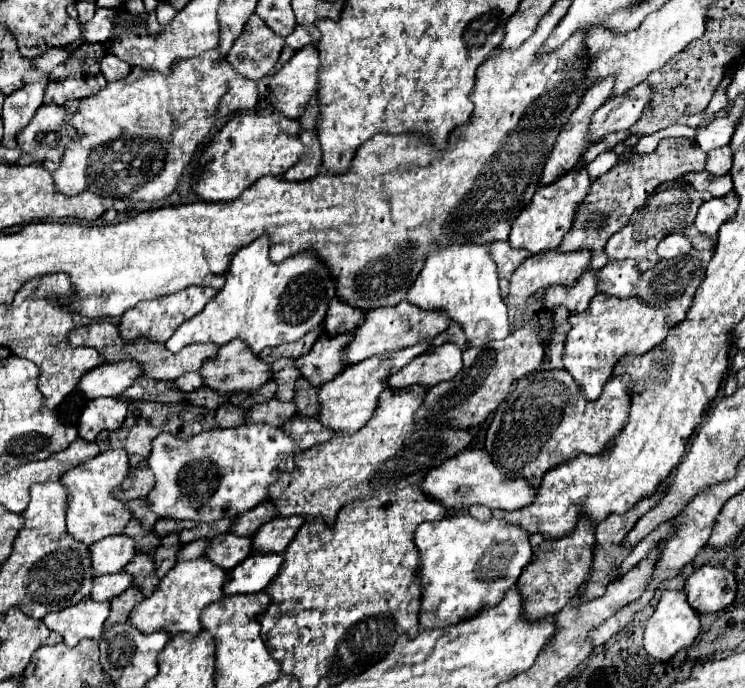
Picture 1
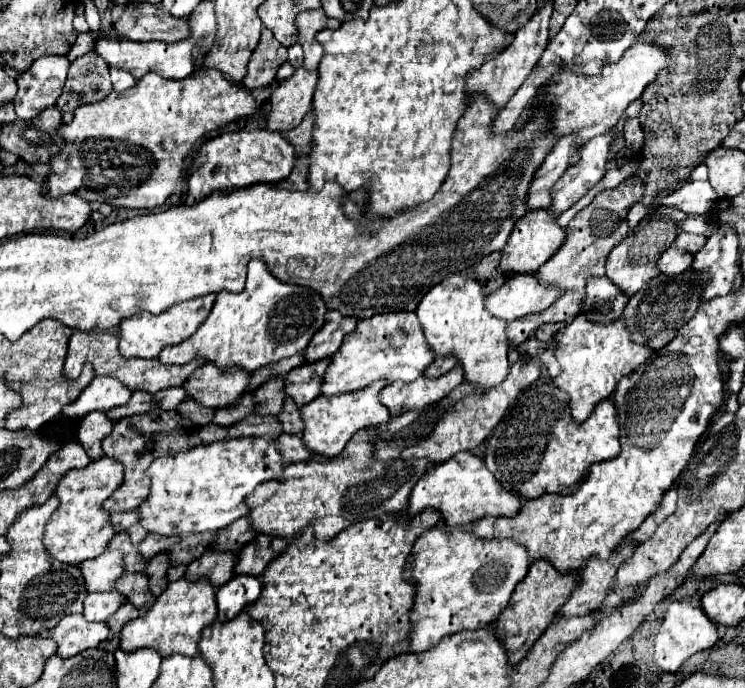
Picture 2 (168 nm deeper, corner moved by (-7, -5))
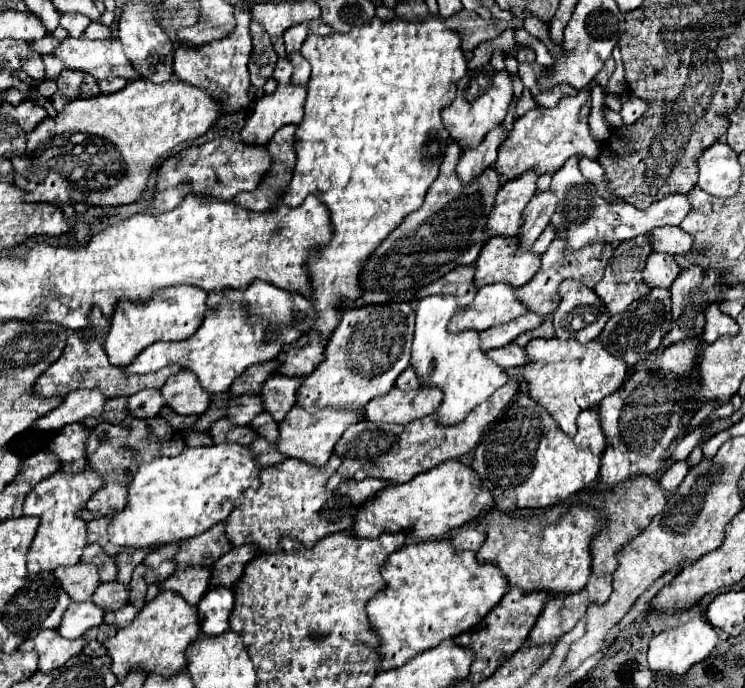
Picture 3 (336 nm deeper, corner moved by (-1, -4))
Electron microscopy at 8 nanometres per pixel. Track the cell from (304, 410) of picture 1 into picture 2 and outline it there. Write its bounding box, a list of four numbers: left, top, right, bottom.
[277,397,303,435]

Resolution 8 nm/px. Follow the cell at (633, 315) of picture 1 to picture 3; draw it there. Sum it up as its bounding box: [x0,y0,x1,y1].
[507,338,627,436]

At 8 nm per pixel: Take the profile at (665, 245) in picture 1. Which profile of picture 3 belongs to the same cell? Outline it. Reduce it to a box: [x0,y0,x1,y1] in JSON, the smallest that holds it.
[643,252,679,288]

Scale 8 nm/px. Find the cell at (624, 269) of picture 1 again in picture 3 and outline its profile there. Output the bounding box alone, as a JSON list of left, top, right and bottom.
[553,280,609,344]

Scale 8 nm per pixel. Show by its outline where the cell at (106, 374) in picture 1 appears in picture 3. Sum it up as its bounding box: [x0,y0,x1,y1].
[35,390,105,432]

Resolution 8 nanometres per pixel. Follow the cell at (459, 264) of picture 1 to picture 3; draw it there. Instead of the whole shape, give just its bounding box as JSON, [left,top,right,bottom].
[411,294,509,426]

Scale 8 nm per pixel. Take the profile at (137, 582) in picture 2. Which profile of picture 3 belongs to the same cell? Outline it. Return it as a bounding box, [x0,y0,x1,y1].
[91,582,129,610]

